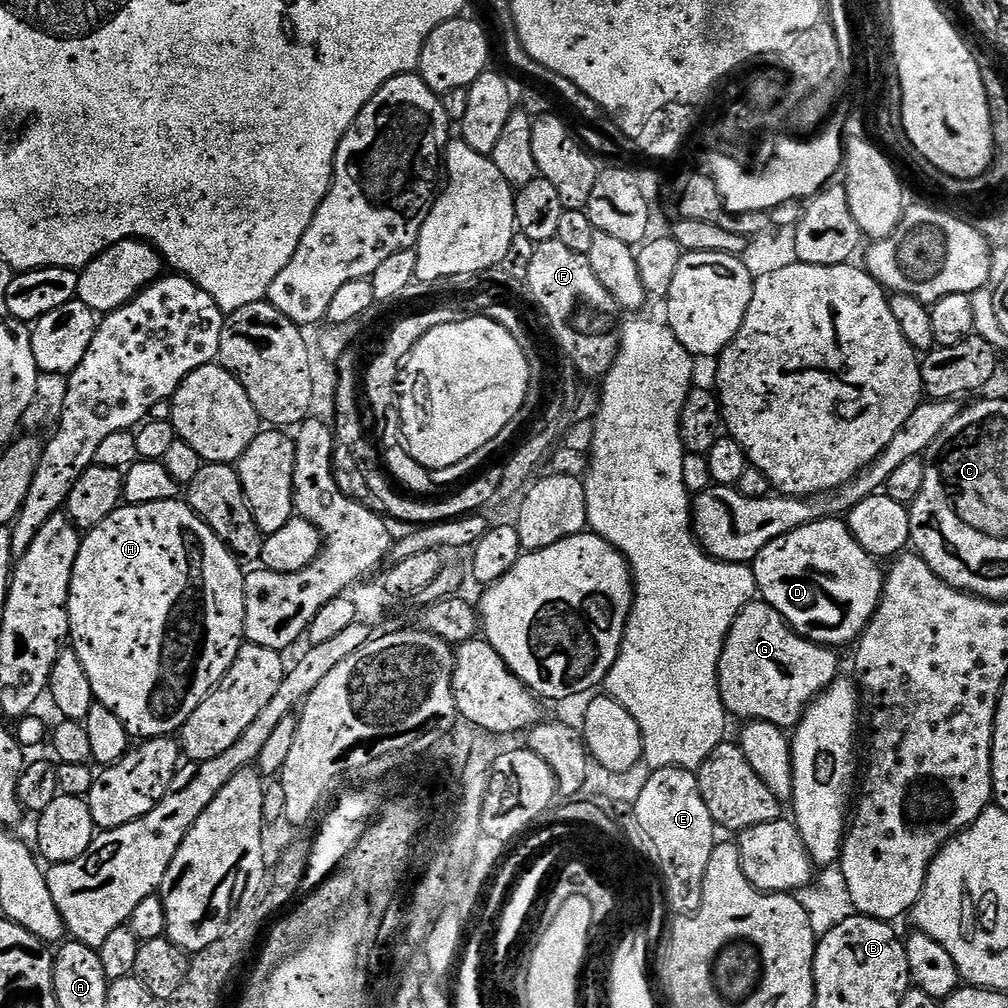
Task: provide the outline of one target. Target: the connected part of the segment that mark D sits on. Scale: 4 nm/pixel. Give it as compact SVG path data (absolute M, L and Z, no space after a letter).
M840 518L815 520L801 528L789 532L787 536L774 538L756 555L750 567L756 579L756 591L765 604L774 606L778 614L802 638L824 648L840 650L843 644L855 645L864 628L872 620L882 598L885 573L880 572L877 557L872 556L854 538L847 523Z

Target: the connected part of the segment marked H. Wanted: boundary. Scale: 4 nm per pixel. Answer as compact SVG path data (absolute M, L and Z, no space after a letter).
M183 499L166 502L150 502L149 504L128 504L111 512L102 523L87 529L81 539L78 558L74 562L74 574L70 582L68 595L68 634L70 648L78 654L78 662L82 662L82 670L86 670L86 678L90 678L92 695L102 706L114 710L118 718L126 726L129 737L151 738L153 736L171 737L179 733L181 726L198 710L198 706L216 689L216 683L230 670L234 658L238 654L244 638L244 578L246 575L241 561L233 556L206 526L206 522L193 508L188 507Z

